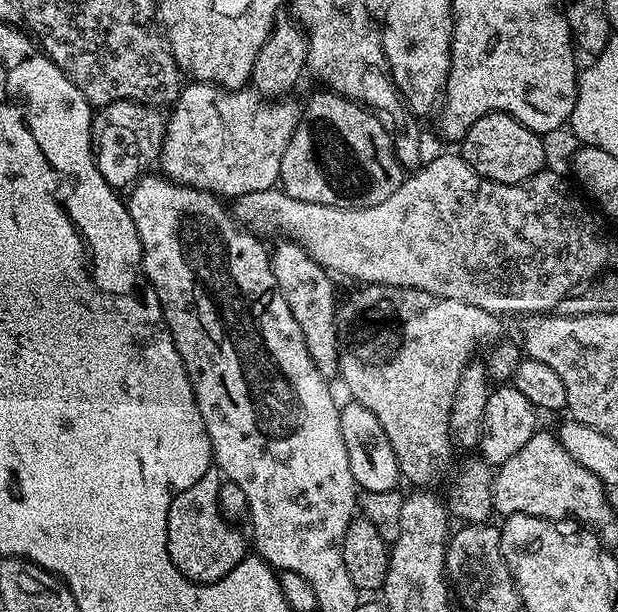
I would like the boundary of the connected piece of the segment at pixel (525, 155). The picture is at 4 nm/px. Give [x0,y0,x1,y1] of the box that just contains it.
[459,111,545,183]

